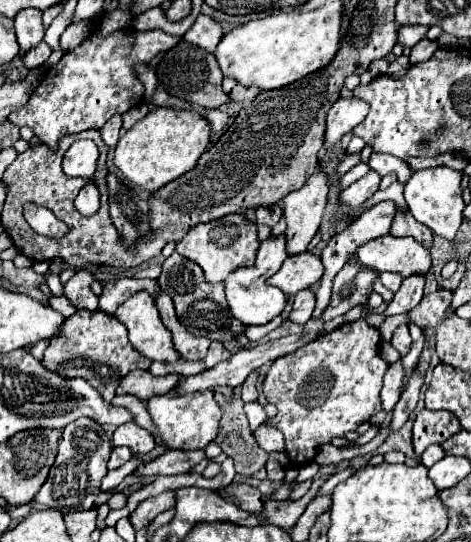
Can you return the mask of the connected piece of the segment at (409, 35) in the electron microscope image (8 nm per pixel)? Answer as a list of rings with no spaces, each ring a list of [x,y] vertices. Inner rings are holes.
[[[401,27],[399,29],[399,33],[397,33],[397,37],[399,37],[399,43],[403,45],[403,47],[413,47],[417,41],[421,41],[423,37],[425,37],[425,31],[427,31],[427,27]]]

